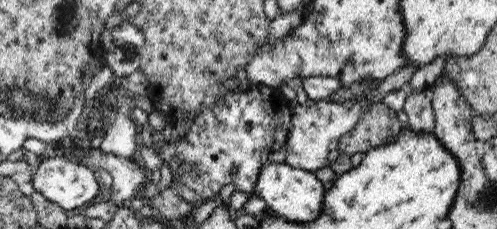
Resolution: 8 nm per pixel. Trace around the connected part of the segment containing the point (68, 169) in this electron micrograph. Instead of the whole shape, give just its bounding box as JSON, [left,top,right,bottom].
[31,154,99,209]

